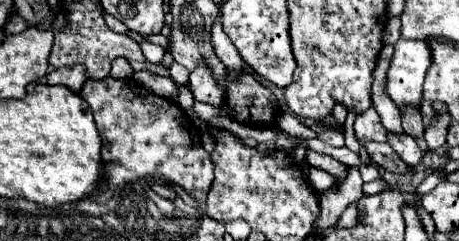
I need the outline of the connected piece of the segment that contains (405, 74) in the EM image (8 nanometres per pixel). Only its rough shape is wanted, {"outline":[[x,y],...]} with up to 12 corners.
{"outline":[[399,39],[387,95],[421,105],[431,65],[427,41]]}

